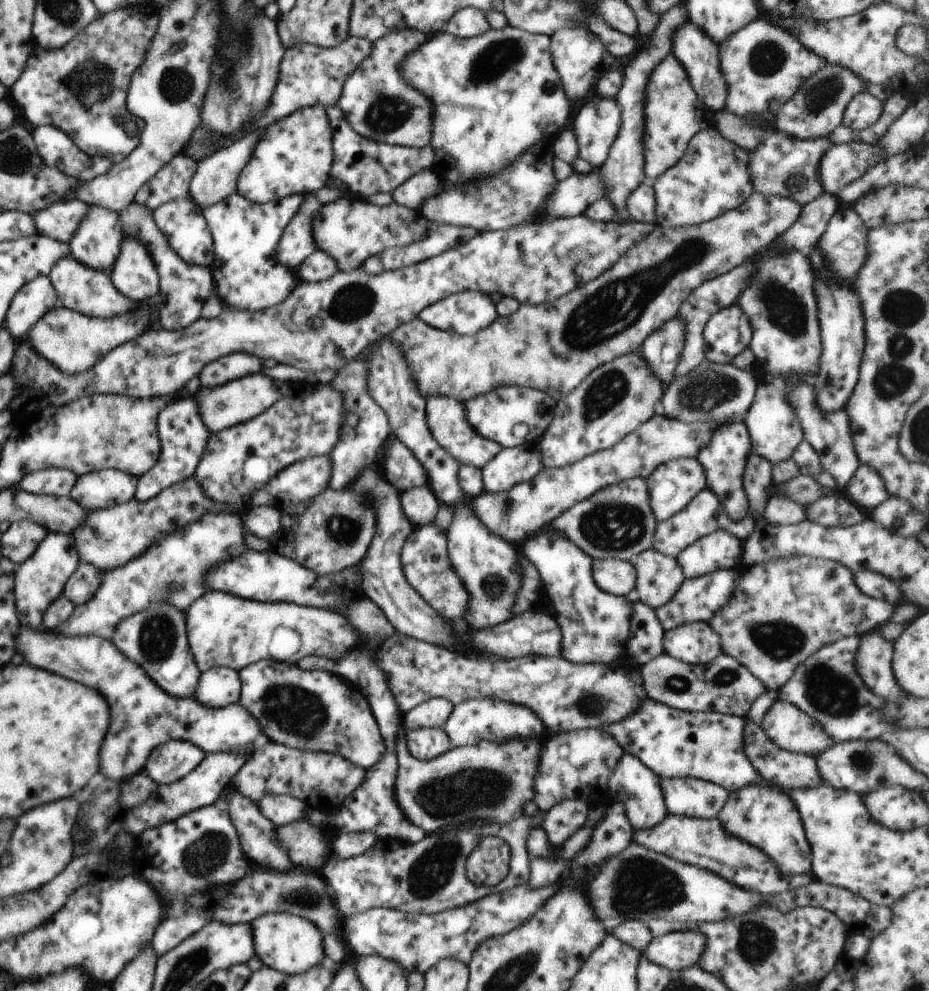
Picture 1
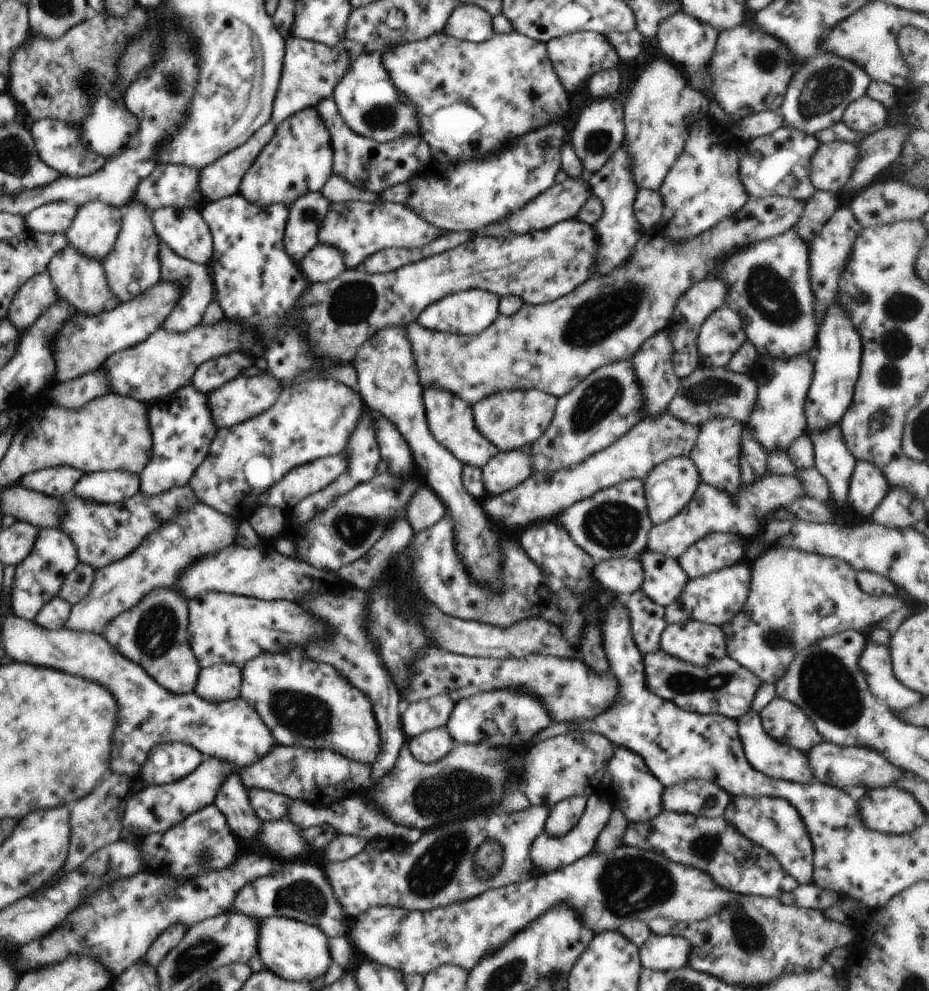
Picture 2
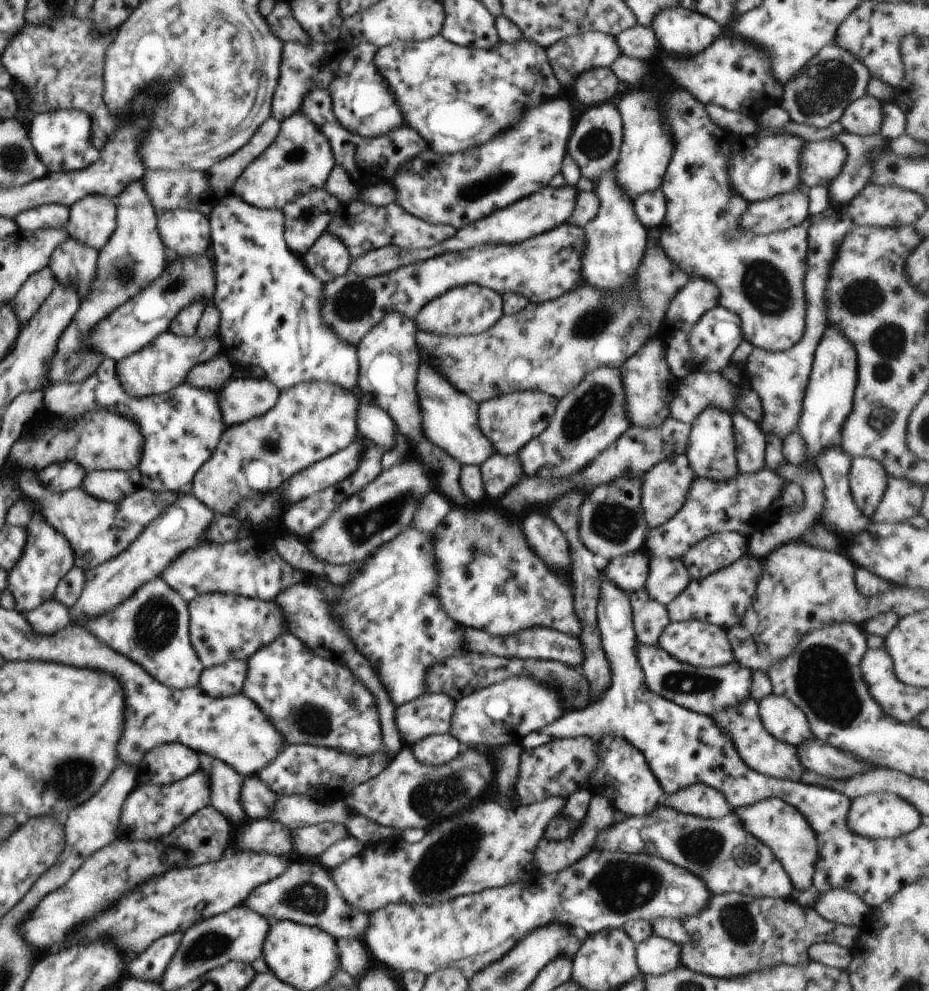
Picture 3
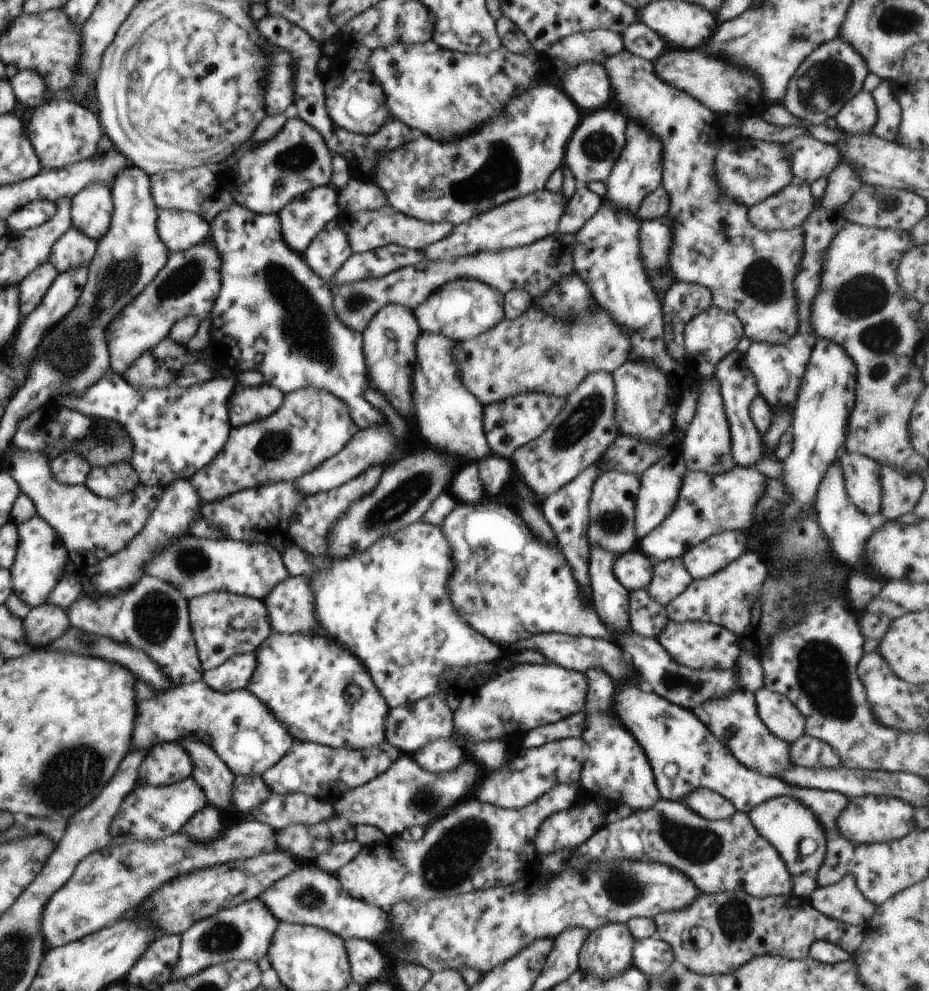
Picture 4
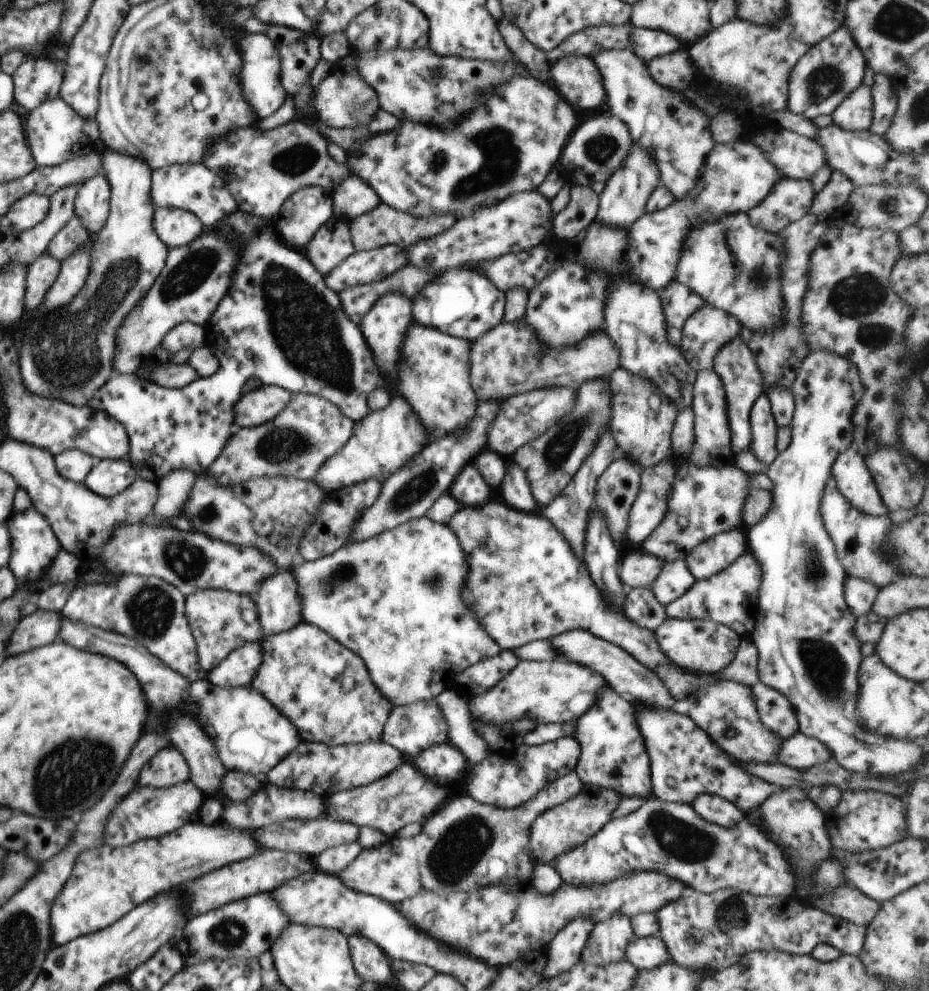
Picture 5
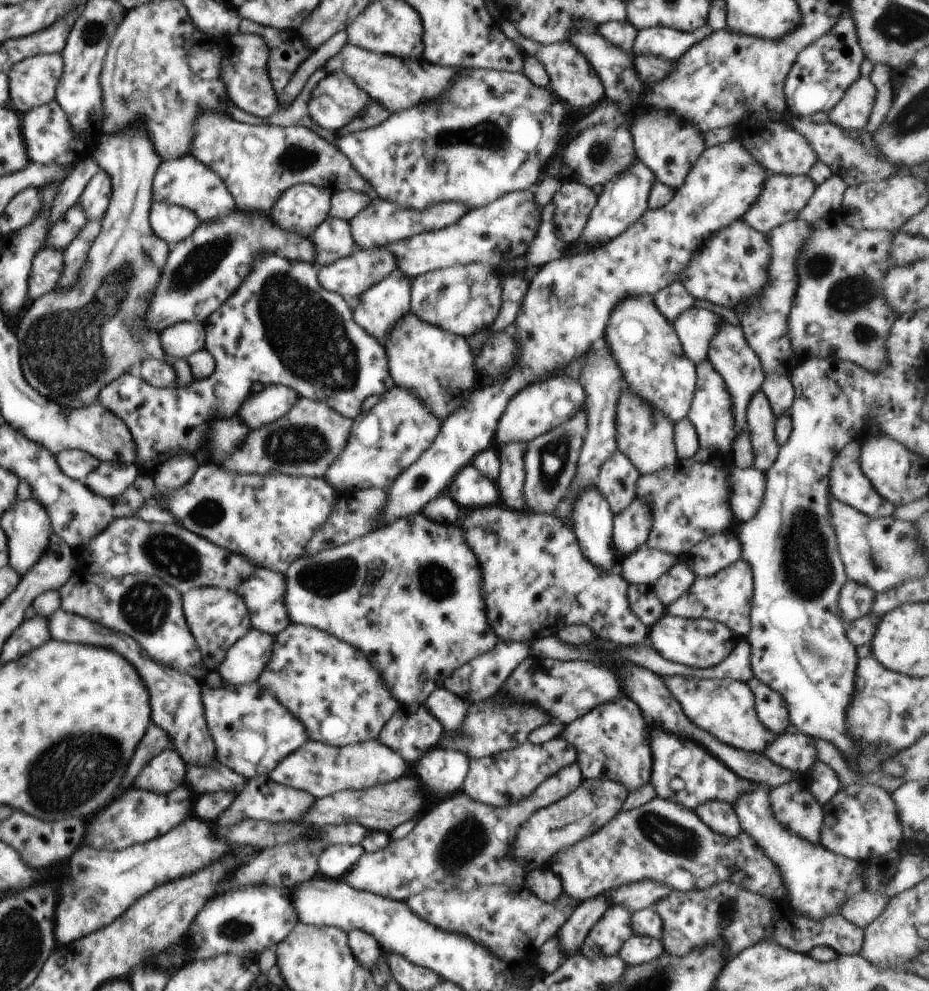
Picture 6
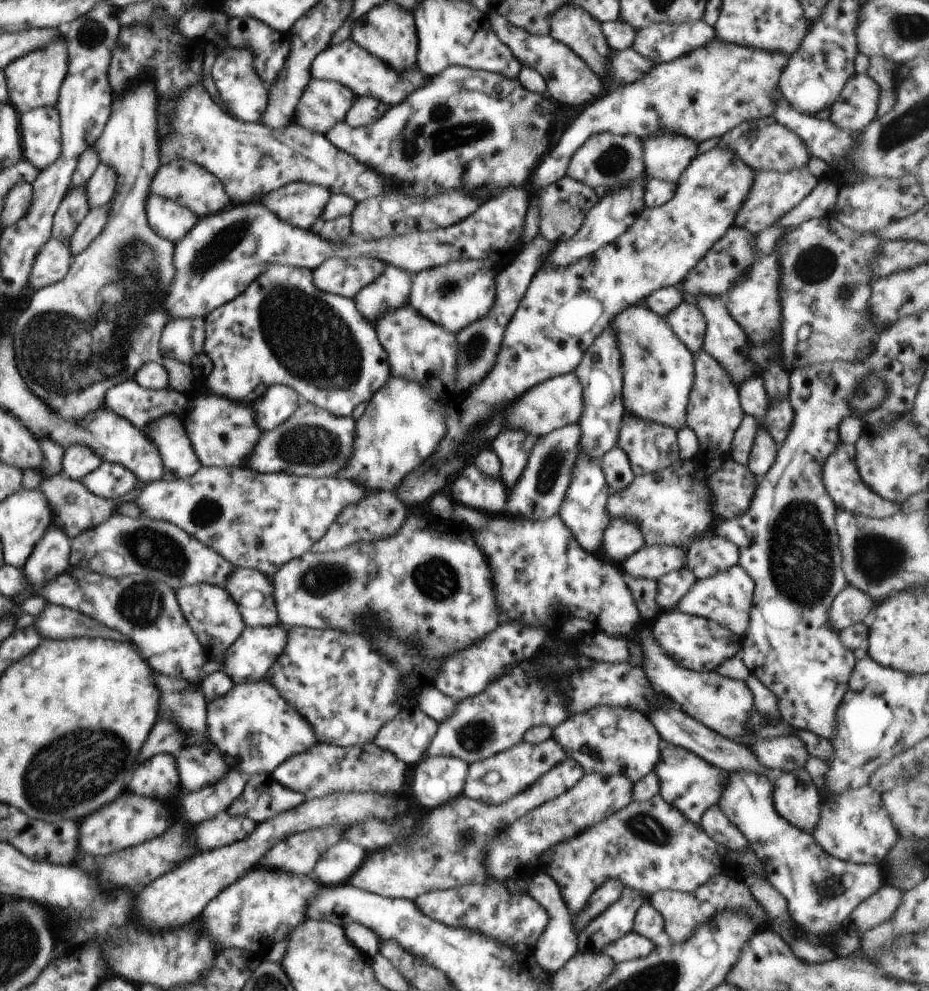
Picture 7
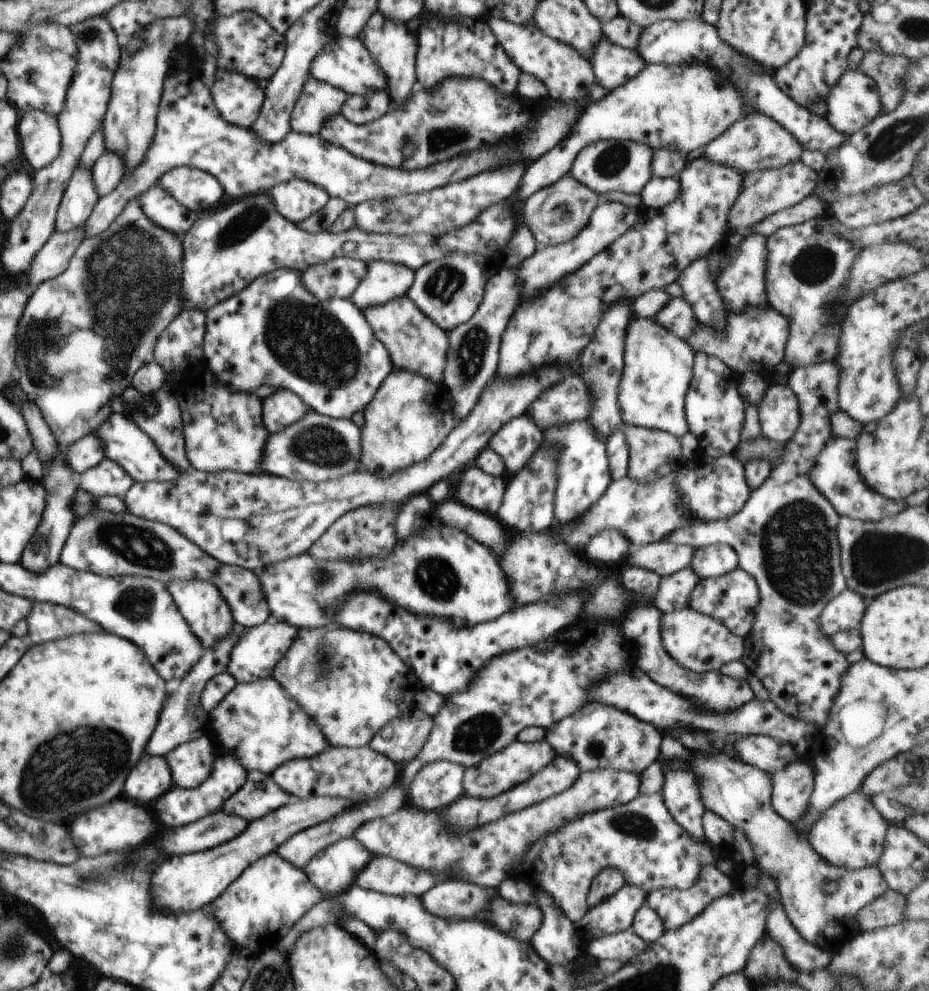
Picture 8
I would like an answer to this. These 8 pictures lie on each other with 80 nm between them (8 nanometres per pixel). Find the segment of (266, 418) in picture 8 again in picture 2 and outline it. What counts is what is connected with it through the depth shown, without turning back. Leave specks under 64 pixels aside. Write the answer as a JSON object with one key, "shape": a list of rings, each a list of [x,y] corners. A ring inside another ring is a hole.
{"shape":[[[240,374],[236,377],[236,380],[227,382],[222,388],[214,390],[208,396],[209,409],[211,410],[214,424],[218,430],[222,430],[224,427],[228,428],[254,418],[266,412],[278,400],[280,392],[282,392],[282,386],[272,376],[248,378],[248,376]]]}

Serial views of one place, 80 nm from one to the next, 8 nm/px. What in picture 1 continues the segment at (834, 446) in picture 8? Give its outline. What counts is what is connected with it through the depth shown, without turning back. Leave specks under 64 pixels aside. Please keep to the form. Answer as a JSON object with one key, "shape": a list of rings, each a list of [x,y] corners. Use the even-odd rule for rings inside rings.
{"shape":[[[862,464],[856,469],[844,492],[868,513],[890,496],[879,472]]]}

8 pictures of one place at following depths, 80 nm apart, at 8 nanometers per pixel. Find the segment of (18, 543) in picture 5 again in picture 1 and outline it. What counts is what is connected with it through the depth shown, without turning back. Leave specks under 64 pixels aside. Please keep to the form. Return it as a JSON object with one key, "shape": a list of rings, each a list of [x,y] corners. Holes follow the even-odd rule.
{"shape":[[[52,531],[44,537],[44,540],[23,563],[16,566],[14,571],[14,596],[18,613],[18,620],[22,627],[28,629],[43,628],[43,616],[46,609],[60,595],[63,594],[65,584],[69,576],[79,565],[79,552],[75,545],[75,538],[64,533],[53,533]]]}

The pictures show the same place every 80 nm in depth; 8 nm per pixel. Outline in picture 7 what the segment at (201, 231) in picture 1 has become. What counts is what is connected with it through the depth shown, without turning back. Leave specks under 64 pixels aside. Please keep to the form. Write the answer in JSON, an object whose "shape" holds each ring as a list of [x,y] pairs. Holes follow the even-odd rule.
{"shape":[[[152,192],[146,198],[145,210],[150,228],[174,245],[180,243],[199,220],[188,208]]]}

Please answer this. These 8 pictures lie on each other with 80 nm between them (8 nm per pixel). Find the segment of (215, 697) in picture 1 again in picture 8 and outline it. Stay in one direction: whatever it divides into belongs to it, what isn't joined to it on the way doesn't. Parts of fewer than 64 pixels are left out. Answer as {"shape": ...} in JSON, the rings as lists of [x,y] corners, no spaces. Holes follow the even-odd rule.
{"shape":[[[271,618],[264,624],[254,627],[244,627],[236,623],[235,628],[236,632],[240,632],[240,638],[232,648],[227,674],[234,676],[237,684],[252,683],[257,679],[272,677],[272,670],[290,650],[292,642],[298,638],[298,628]]]}

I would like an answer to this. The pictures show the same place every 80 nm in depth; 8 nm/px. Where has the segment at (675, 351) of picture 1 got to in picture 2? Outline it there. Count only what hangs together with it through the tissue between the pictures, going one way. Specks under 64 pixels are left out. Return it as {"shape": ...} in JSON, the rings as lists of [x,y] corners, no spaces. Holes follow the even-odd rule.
{"shape":[[[664,329],[658,334],[654,334],[652,338],[647,338],[632,358],[636,376],[641,384],[641,391],[645,396],[645,418],[655,417],[666,412],[667,404],[676,394],[681,381],[674,370],[673,354],[675,348],[670,334],[668,329]]]}

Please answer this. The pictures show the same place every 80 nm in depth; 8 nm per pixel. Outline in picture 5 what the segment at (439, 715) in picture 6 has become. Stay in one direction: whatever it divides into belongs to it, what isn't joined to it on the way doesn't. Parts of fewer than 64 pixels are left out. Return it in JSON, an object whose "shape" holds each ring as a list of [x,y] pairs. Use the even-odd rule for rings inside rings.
{"shape":[[[454,687],[440,692],[434,702],[438,704],[446,724],[448,724],[447,742],[458,748],[470,764],[480,764],[490,756],[490,748],[476,734],[475,726],[471,723],[470,710],[466,695]]]}

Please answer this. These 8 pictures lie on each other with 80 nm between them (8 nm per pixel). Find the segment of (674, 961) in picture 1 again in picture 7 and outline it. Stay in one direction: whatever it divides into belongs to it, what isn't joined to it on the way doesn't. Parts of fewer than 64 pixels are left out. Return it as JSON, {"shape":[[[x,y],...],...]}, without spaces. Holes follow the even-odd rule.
{"shape":[[[631,931],[626,936],[618,938],[616,942],[608,944],[601,952],[610,956],[615,963],[622,963],[649,956],[654,948],[655,945],[650,940]]]}

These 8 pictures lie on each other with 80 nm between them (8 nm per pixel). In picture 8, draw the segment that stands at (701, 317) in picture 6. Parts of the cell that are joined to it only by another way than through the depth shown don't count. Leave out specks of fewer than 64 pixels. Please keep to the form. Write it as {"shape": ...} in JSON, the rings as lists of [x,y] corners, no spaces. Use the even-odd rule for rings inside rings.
{"shape":[[[670,298],[668,304],[654,316],[658,324],[662,324],[668,332],[672,332],[681,340],[688,340],[698,326],[698,320],[692,312],[692,308],[686,300],[682,298]]]}

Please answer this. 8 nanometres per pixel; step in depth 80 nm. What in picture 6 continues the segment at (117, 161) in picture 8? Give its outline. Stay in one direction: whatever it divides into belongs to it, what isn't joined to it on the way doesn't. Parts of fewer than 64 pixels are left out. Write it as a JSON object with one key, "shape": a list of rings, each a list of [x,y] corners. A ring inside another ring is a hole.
{"shape":[[[99,169],[84,187],[78,202],[88,221],[101,222],[107,211],[111,192],[110,176],[105,170]]]}

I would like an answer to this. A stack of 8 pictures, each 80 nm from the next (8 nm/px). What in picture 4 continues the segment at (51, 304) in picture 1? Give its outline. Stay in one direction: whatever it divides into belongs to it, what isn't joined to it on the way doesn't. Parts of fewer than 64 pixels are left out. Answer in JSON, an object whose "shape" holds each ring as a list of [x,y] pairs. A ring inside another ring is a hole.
{"shape":[[[47,261],[44,264],[40,264],[36,270],[32,270],[20,282],[20,285],[18,285],[18,290],[20,290],[18,300],[20,300],[22,318],[31,314],[34,308],[38,307],[38,304],[44,299],[46,292],[50,289],[58,274],[58,270]]]}

